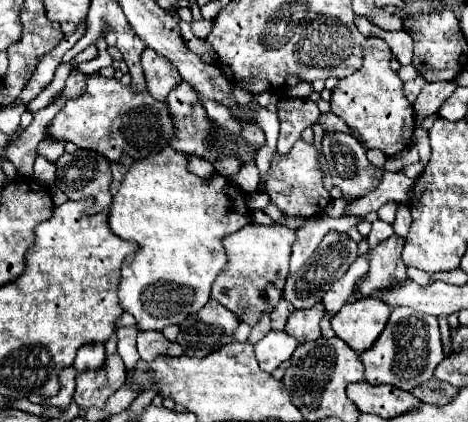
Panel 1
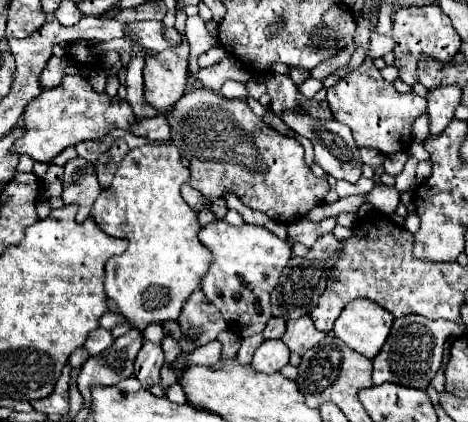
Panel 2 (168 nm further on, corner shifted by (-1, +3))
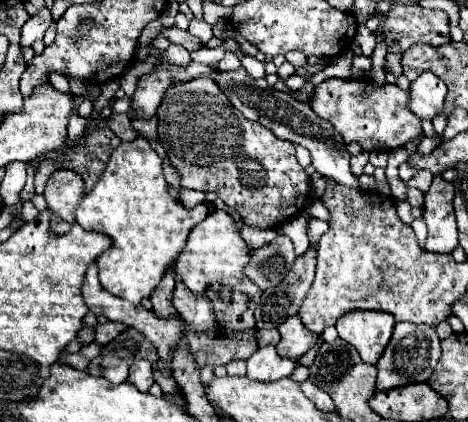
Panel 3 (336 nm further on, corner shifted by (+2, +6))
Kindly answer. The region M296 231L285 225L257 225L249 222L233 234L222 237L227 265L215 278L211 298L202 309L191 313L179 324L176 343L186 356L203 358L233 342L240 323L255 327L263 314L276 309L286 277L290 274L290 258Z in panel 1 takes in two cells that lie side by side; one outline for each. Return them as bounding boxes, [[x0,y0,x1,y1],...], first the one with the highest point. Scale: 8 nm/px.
[[211,222,296,327],[176,298,240,358]]

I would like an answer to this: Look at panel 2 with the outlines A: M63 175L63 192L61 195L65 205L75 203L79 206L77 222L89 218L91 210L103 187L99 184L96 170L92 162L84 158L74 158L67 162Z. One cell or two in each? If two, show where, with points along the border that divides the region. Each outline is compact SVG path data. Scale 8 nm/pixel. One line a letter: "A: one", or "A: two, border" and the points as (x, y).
A: one

